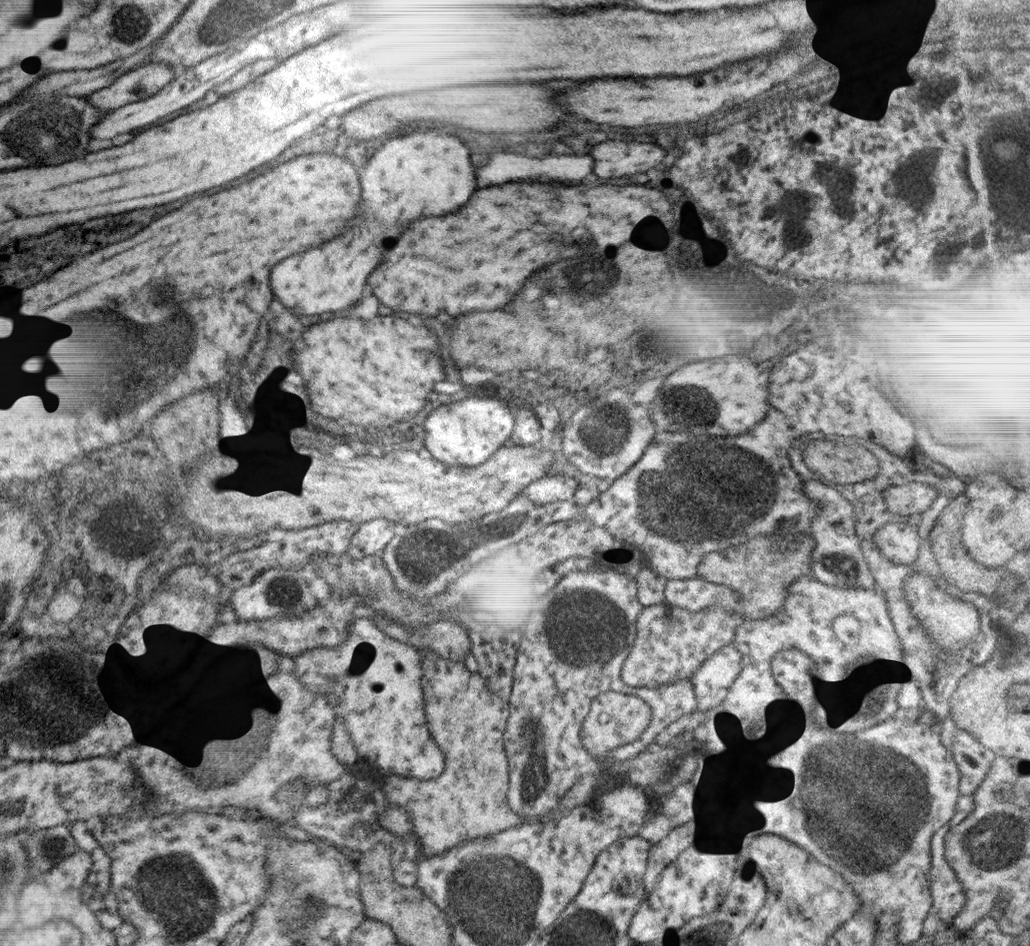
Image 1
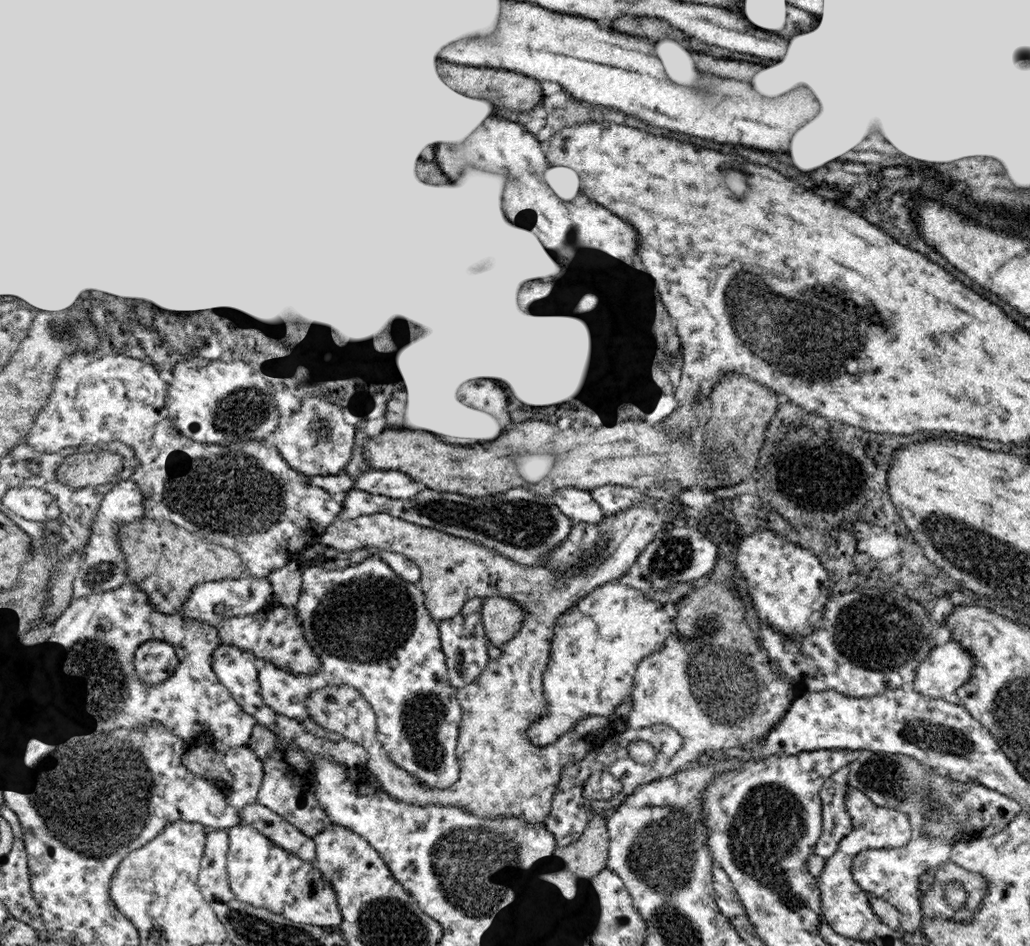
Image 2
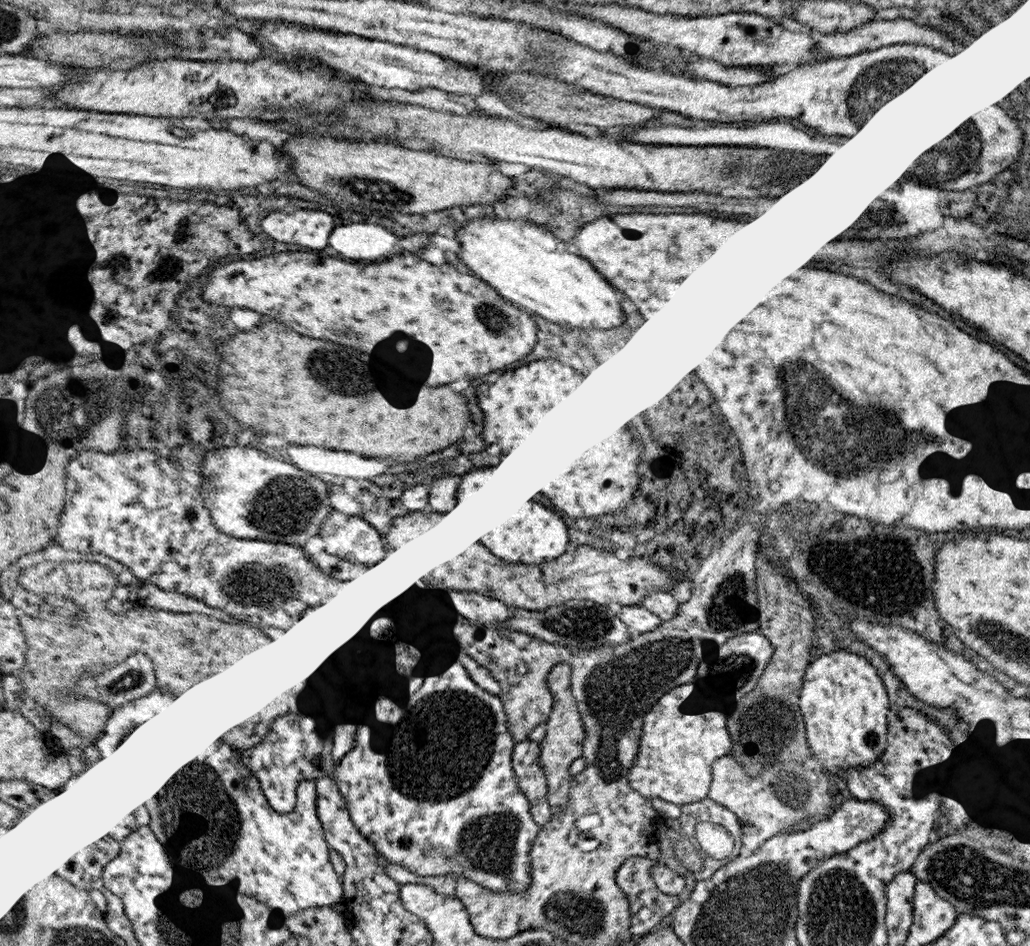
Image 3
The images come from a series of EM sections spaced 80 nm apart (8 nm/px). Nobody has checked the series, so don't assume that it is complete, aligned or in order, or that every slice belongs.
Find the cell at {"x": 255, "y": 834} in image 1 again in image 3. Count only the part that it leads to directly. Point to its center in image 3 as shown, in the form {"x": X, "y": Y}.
{"x": 841, "y": 928}

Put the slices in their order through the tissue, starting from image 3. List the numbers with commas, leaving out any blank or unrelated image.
3, 2, 1

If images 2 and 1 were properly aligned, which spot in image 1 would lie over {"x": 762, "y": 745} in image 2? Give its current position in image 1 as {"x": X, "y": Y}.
{"x": 177, "y": 808}

